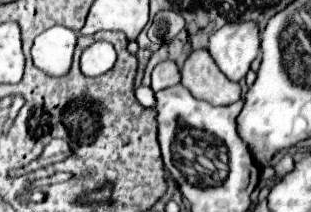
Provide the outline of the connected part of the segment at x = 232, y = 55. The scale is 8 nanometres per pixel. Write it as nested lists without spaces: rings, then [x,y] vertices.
[[[240,22],[224,26],[222,30],[210,36],[208,52],[212,60],[218,64],[222,74],[240,82],[250,70],[252,60],[256,58],[260,48],[260,32],[254,22]]]

